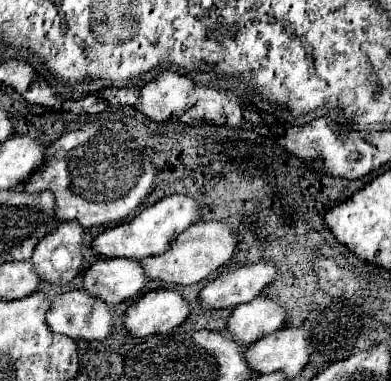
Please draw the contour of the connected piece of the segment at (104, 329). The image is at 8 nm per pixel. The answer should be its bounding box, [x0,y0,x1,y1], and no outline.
[46,290,114,340]

